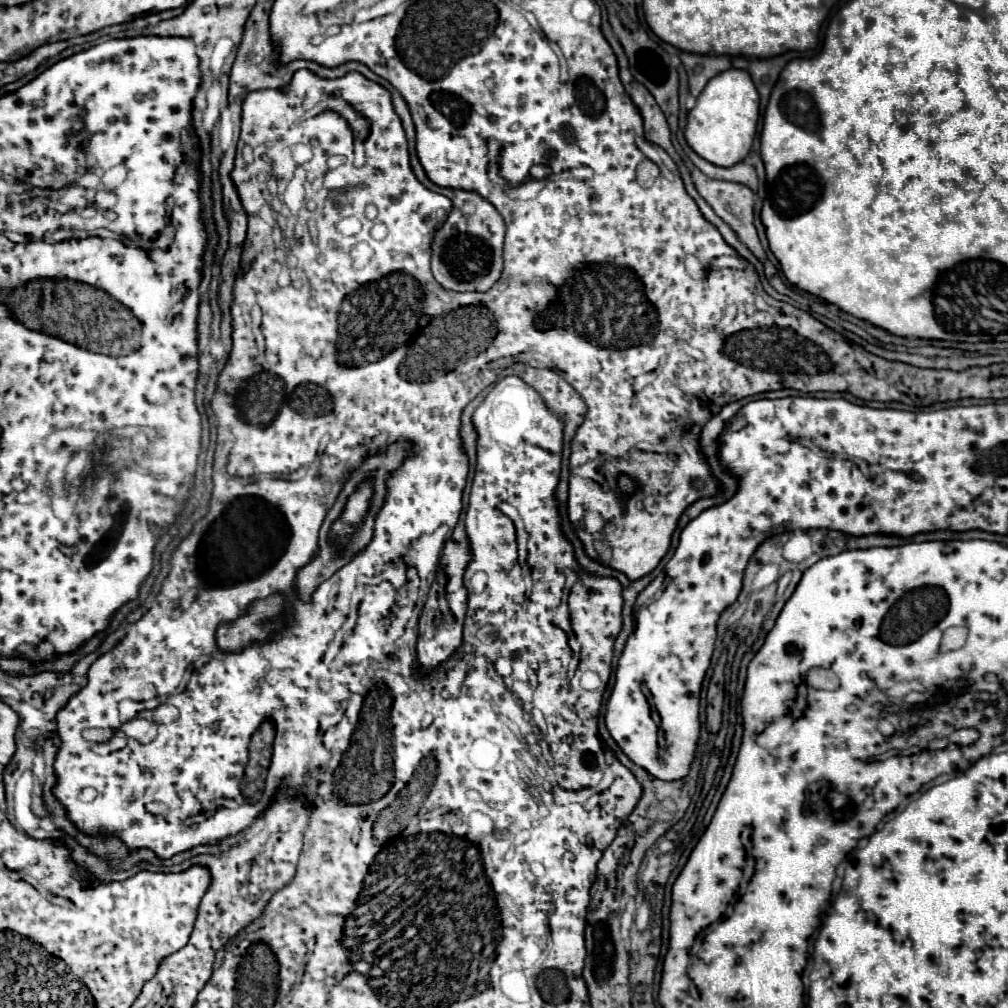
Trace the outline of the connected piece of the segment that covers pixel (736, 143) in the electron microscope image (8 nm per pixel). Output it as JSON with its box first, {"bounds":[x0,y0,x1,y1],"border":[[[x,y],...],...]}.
{"bounds":[684,69,760,167],"border":[[[728,69],[718,73],[708,81],[704,91],[698,95],[696,107],[688,113],[688,125],[684,131],[688,145],[700,157],[720,167],[732,167],[740,163],[752,149],[758,115],[760,115],[758,105],[760,97],[748,71]]]}

